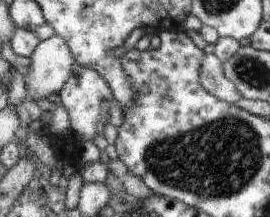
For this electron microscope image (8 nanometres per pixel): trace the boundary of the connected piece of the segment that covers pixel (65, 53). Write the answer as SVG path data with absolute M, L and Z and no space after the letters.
M55 34L46 40L40 41L30 55L30 70L23 76L29 97L37 102L39 99L51 95L51 93L57 95L65 87L65 82L71 75L74 63L74 57L69 46L59 35Z

